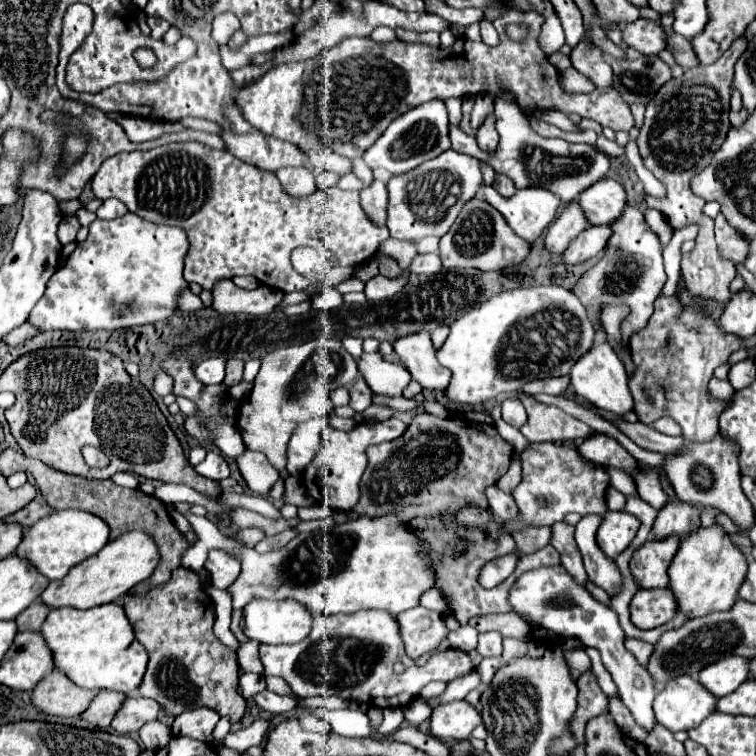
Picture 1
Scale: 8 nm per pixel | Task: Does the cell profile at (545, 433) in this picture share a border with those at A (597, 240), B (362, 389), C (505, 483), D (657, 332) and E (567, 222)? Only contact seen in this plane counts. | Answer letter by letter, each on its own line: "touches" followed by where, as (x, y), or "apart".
A: apart
B: apart
C: apart
D: apart
E: apart

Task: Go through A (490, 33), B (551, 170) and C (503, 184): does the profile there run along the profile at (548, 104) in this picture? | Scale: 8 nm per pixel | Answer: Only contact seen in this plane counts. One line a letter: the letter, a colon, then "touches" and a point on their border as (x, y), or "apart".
A: touches (497, 34)
B: touches (514, 101)
C: apart

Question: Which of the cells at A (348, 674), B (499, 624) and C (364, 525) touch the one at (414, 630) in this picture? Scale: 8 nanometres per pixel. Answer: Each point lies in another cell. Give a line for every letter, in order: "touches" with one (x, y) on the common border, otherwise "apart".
A: touches (399, 628)
B: apart
C: touches (407, 609)

